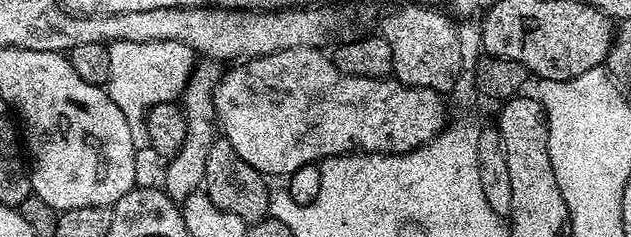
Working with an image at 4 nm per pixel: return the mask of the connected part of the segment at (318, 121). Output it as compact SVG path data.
M301 45L291 49L281 49L275 53L269 53L263 57L252 57L243 60L241 63L231 64L218 80L217 87L214 88L214 115L217 128L221 136L236 150L236 155L244 159L244 163L256 167L267 178L282 177L289 178L290 174L295 173L300 167L321 163L327 157L338 157L341 153L349 153L355 149L363 153L407 153L413 149L426 145L433 137L447 128L446 105L443 94L437 93L434 89L425 89L419 85L401 85L397 79L368 79L367 77L357 77L356 75L344 75L340 67L336 67L329 56L322 54L321 48L313 45Z

